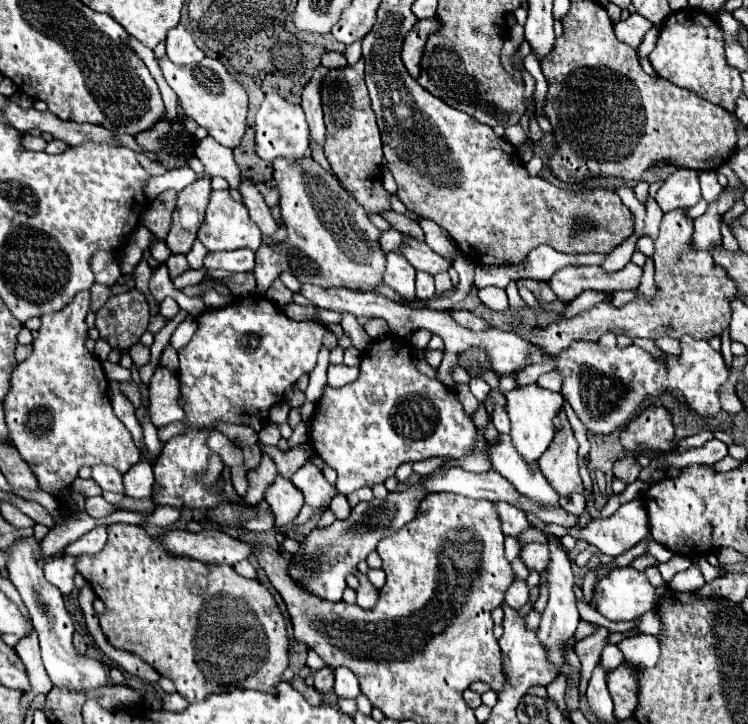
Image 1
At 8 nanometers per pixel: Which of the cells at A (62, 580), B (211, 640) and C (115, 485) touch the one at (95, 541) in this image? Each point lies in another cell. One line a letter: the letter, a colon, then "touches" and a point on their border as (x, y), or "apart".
A: touches (70, 554)
B: touches (101, 550)
C: apart

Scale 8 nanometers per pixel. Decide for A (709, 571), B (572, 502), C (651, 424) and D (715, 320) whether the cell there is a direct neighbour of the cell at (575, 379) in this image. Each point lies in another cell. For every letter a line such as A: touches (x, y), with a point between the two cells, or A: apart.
A: apart
B: apart
C: touches (631, 420)
D: touches (576, 341)

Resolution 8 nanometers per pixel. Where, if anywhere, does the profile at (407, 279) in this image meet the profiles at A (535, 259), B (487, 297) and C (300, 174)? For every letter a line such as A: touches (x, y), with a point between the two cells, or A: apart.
A: apart
B: apart
C: touches (384, 268)

